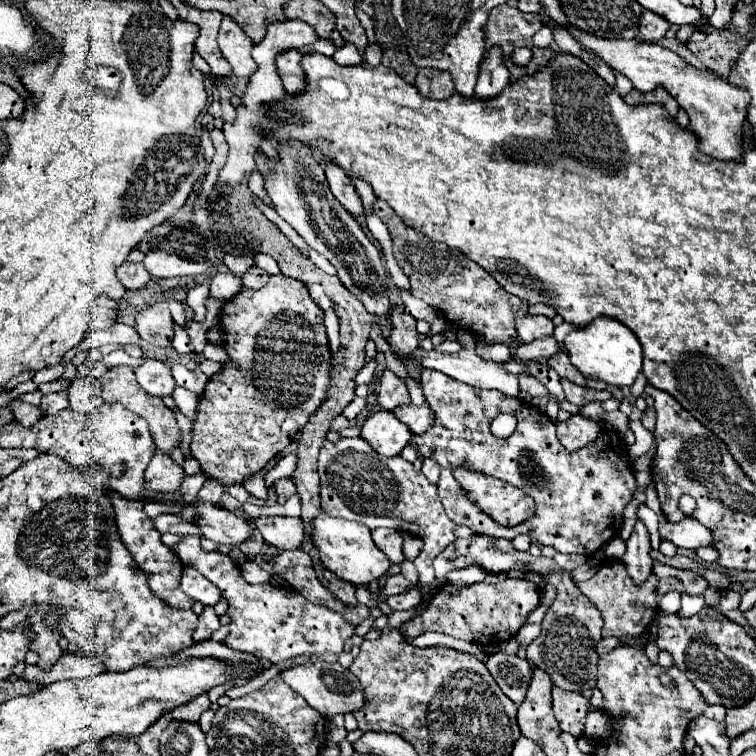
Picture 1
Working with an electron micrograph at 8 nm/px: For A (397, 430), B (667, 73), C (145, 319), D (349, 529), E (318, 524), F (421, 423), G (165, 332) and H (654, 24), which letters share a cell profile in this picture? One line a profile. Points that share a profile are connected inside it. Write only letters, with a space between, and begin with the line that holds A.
A
B
C G
D E
F
H

